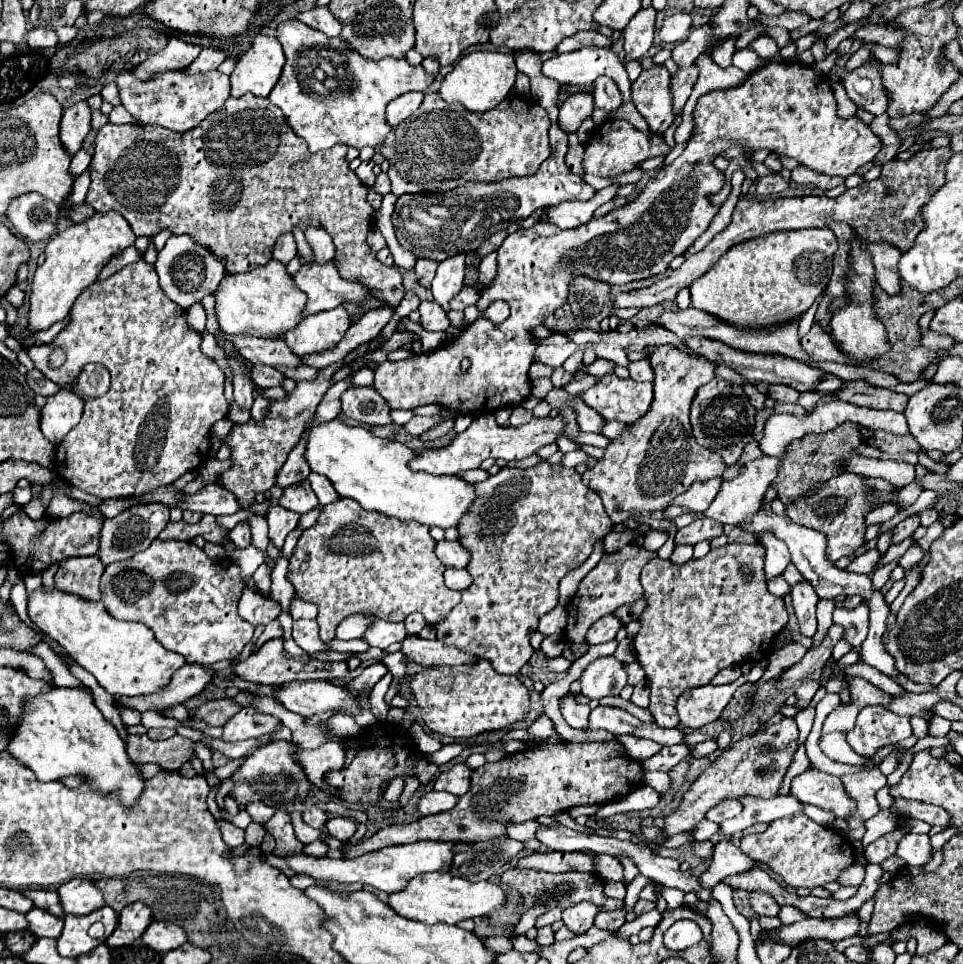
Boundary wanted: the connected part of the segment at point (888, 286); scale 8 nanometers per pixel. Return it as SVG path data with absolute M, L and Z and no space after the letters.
M862 243L862 249L866 249L872 257L874 269L876 269L876 281L888 295L896 295L900 291L900 273L898 273L898 259L900 251L894 245L882 243Z

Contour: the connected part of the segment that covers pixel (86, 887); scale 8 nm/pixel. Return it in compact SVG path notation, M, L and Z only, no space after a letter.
M76 877L72 881L66 881L58 887L60 905L64 915L88 915L96 909L100 909L104 903L102 893L94 887L92 879L88 877Z

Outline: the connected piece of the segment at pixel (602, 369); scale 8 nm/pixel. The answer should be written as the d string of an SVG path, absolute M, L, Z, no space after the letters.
M597 358L590 365L584 365L583 363L580 363L577 370L584 370L589 375L599 377L609 372L613 372L614 362L602 359L602 358Z

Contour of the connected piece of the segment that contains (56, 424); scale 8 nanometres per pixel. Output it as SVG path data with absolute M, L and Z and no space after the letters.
M60 391L48 397L48 403L42 407L40 415L40 429L52 445L58 445L80 421L82 405L84 401L68 391Z

